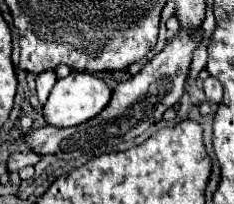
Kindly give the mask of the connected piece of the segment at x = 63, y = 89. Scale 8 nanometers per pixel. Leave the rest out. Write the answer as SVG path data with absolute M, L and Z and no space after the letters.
M71 72L67 78L57 80L57 84L53 86L47 104L43 106L43 118L47 120L47 124L55 128L77 126L95 118L109 104L109 100L111 100L111 88L101 78L97 78L91 72Z

